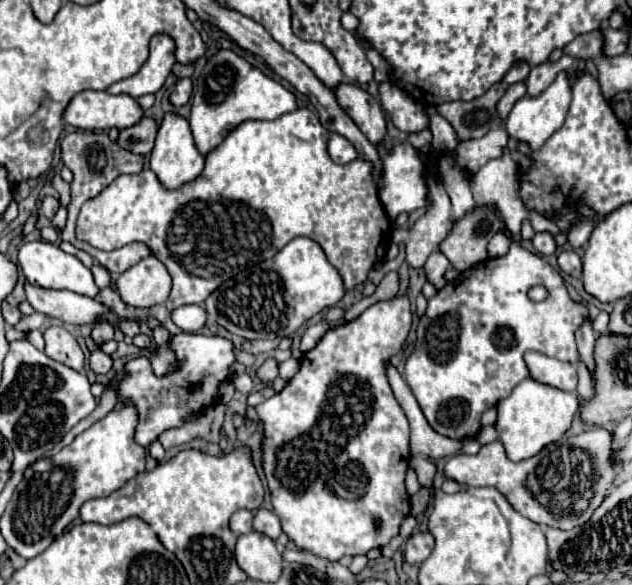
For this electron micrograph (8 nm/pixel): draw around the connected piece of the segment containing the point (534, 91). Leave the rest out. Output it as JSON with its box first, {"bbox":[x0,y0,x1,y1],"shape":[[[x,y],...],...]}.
{"bbox":[526,55,574,95],"shape":[[[562,55],[558,61],[544,61],[540,65],[536,65],[528,79],[526,79],[526,87],[528,87],[528,95],[538,95],[542,93],[558,75],[558,71],[562,69],[570,69],[574,65],[574,59],[570,55]]]}

